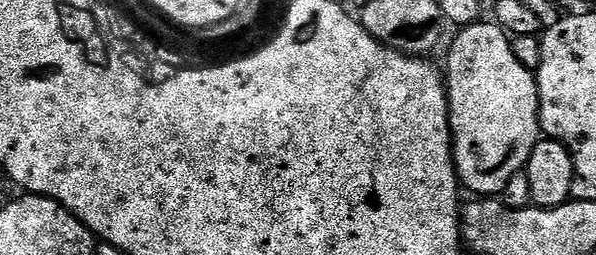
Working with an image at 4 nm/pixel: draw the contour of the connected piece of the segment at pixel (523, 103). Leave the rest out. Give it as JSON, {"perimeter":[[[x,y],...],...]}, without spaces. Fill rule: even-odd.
{"perimeter":[[[479,20],[457,33],[446,69],[456,177],[465,191],[473,190],[476,196],[503,195],[508,181],[527,167],[530,152],[542,141],[535,73],[518,64],[509,35],[488,22]]]}

